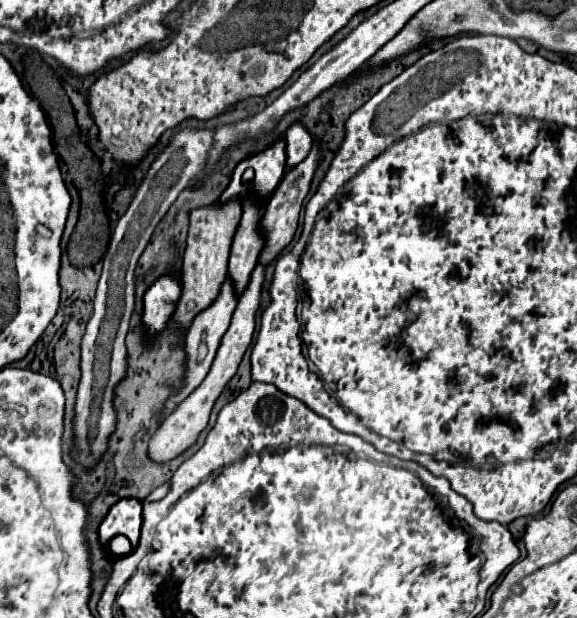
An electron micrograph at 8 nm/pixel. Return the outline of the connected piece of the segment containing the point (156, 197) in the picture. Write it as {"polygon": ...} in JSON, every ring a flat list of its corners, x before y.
{"polygon":[[217,127,205,129,181,129,169,141,169,145,157,155,139,183,125,215,113,229,109,249,103,257,103,273,99,279,97,295,93,301,93,315,87,323,87,333,81,343,81,383,75,405,75,433,77,453,73,453,85,467,91,467,107,449,107,437,115,429,115,409,111,405,113,387,123,379,127,367,125,335,129,331,129,319,135,307,135,267,145,251,153,229,165,217,169,207,175,203,179,193,203,171,209,151,213,147]]}

